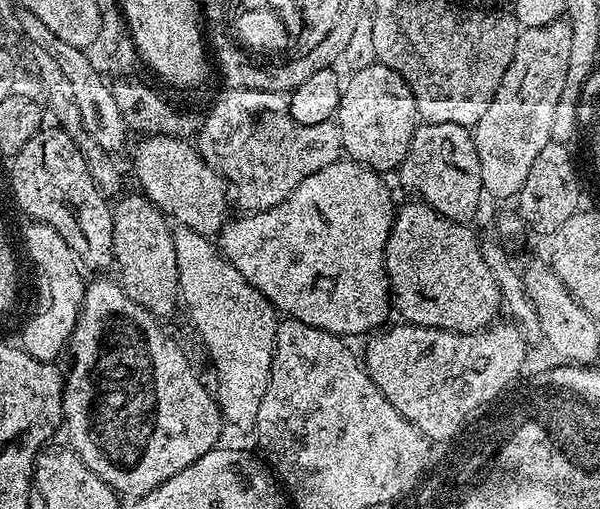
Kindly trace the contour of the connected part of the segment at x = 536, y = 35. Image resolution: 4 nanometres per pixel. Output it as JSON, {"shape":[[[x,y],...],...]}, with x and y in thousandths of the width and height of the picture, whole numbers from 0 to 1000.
{"shape":[[[932,39],[913,47],[907,55],[872,57],[863,71],[860,102],[853,110],[853,126],[847,126],[847,141],[840,141],[840,157],[833,157],[833,173],[827,173],[827,189],[820,189],[820,204],[807,228],[790,250],[790,281],[793,283],[793,306],[800,306],[800,354],[803,356],[805,375],[823,389],[862,391],[867,369],[873,369],[873,352],[880,346],[880,336],[887,332],[887,322],[893,316],[893,305],[920,277],[920,228],[927,228],[927,204],[933,204],[933,181],[940,181],[940,157],[947,149],[947,94],[953,94],[953,63],[950,61],[948,41]]]}

